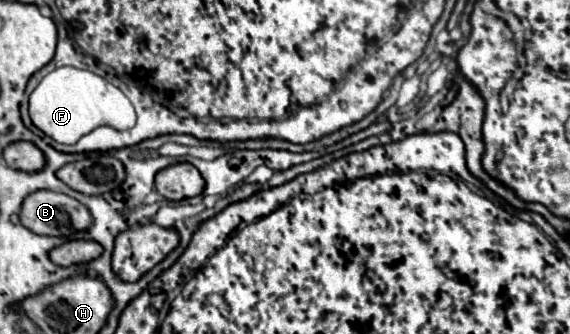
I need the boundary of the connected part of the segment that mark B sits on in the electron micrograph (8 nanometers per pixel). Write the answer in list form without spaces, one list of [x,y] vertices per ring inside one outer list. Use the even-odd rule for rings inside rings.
[[[36,190],[24,198],[20,222],[34,234],[70,238],[72,234],[90,228],[92,216],[84,204],[66,194]]]

